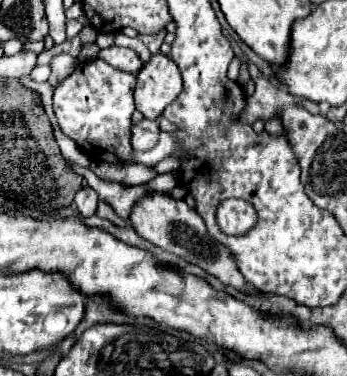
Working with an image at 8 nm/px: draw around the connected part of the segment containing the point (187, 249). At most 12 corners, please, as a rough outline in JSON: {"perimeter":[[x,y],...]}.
{"perimeter":[[151,193],[135,231],[207,275],[259,297],[229,247],[183,199]]}

